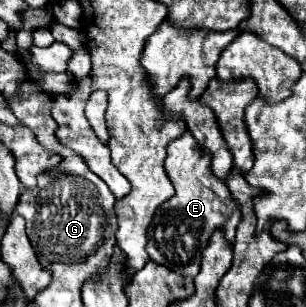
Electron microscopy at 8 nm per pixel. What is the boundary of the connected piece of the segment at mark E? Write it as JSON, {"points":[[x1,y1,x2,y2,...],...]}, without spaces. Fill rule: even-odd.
{"points":[[184,131,178,139,168,145,166,155,166,173,176,189,174,197,158,207,150,225,148,225,148,243,146,251,152,261,172,267,188,277,196,277,200,267,202,249,208,245,212,231,224,229,228,241,234,241,236,225,240,223,238,203,232,199,226,183,216,177,210,169,212,155,204,151,190,131]]}

